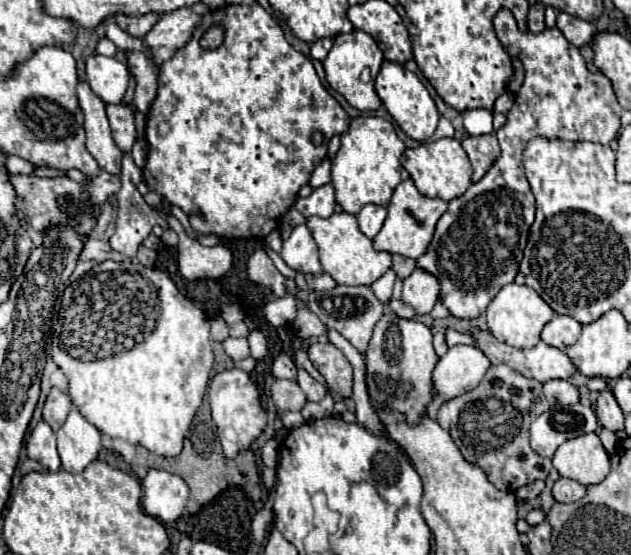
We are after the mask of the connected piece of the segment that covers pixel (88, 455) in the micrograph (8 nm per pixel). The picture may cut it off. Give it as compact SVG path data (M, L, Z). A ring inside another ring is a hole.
M76 410L68 414L56 436L62 468L70 474L80 474L92 460L98 458L98 452L102 448L102 436L98 428L92 426Z

